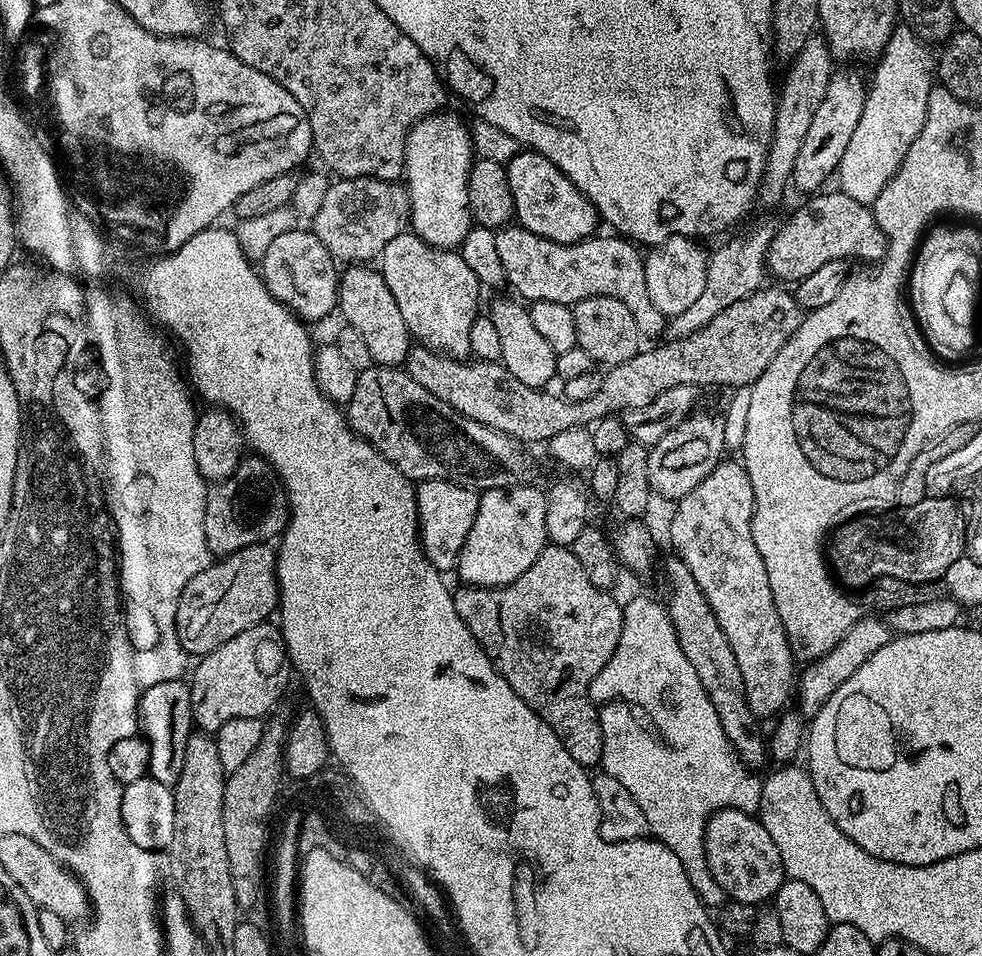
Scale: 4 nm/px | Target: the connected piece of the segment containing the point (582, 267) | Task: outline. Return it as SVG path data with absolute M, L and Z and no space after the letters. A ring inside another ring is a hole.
M505 226L495 235L507 287L512 287L521 301L545 300L571 306L587 296L613 296L634 314L641 337L665 335L666 317L647 293L645 257L633 241L619 234L597 234L577 244L559 244L519 226Z

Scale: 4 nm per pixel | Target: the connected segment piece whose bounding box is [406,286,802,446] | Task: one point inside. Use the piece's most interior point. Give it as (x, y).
(733, 350)

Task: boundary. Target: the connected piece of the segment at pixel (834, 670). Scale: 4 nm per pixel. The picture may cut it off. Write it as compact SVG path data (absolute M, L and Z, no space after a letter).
M869 614L864 619L854 622L854 626L850 626L850 630L842 638L842 642L838 642L838 646L834 646L834 650L811 661L805 667L808 669L801 676L799 673L799 715L804 718L816 716L818 710L822 710L822 706L830 698L830 694L834 694L834 690L838 690L838 686L842 686L842 682L846 682L846 678L850 678L850 674L854 674L854 670L858 670L858 666L862 666L862 662L866 662L866 658L870 658L870 654L874 654L874 650L882 650L882 646L886 646L886 642L890 642L893 635L892 629L879 615Z

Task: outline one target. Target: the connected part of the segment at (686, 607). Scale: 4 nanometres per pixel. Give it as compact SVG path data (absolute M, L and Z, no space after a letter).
M672 554L664 564L664 580L668 583L668 600L666 607L668 616L672 619L674 630L678 634L678 646L682 646L682 654L686 654L690 666L694 666L694 671L702 681L702 690L710 694L710 703L714 705L714 711L718 714L718 722L722 722L722 730L726 730L726 738L730 738L732 748L736 755L742 758L742 762L748 765L749 769L760 770L764 760L769 759L766 736L760 733L761 721L750 710L746 702L746 690L742 682L742 670L738 670L738 662L734 658L734 650L730 650L730 642L726 642L726 634L722 634L722 626L718 626L718 618L714 618L714 610L710 602L706 602L706 594L698 590L698 582L694 582L694 574L686 570L686 562L682 562L680 557Z

